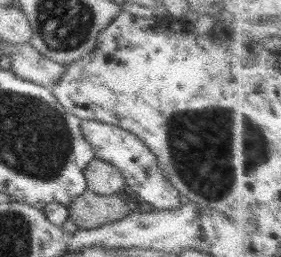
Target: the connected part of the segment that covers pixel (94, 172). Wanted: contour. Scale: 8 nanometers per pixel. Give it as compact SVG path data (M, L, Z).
M94 158L83 172L87 181L87 189L101 196L116 195L126 189L125 178L120 171L107 161Z

